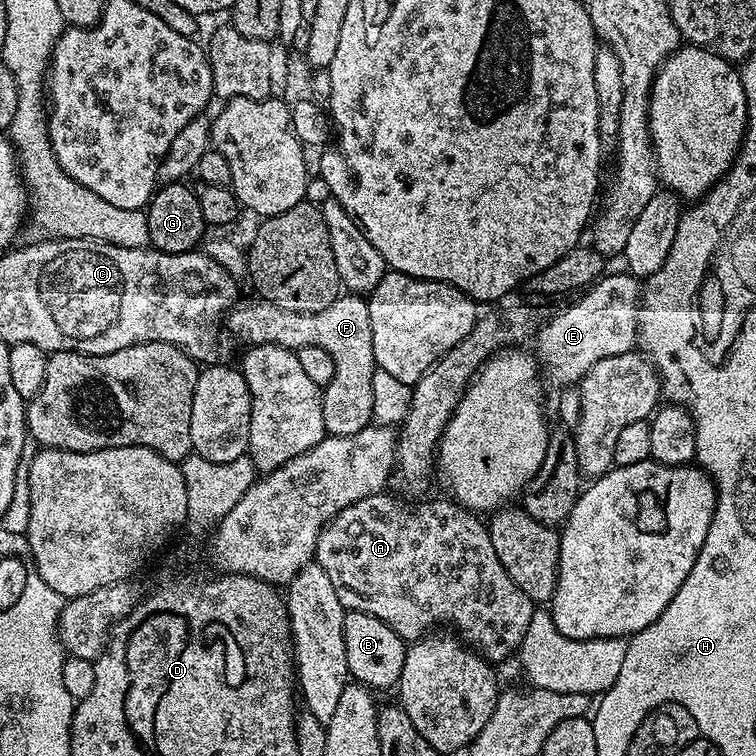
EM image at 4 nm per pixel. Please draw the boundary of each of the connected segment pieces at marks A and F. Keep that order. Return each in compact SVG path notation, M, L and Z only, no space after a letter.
M381 494L370 498L362 498L358 502L346 506L346 510L338 513L320 531L314 560L315 563L322 566L322 570L326 570L326 575L330 577L334 591L338 593L338 602L342 602L342 606L349 612L370 614L374 618L386 622L390 626L390 630L394 630L394 634L398 634L406 642L423 640L425 636L435 629L432 628L435 624L445 624L448 627L445 629L458 634L459 639L467 647L474 652L480 653L489 662L504 660L507 656L515 657L520 651L520 643L523 641L523 635L526 634L531 616L538 608L530 598L526 598L526 594L522 594L522 590L518 590L518 586L514 586L514 578L510 578L510 574L506 574L506 566L502 566L502 562L498 562L498 554L494 554L494 542L490 542L487 523L448 498L445 498L445 500L432 500L429 504L418 505L417 508L407 508L406 505L399 504L395 500L395 498L397 499L395 495L392 495L393 497L388 495Z
M341 294L326 310L314 314L298 314L253 298L249 304L237 303L226 317L226 328L233 332L244 346L263 344L278 338L285 348L322 346L334 362L334 378L322 389L322 422L329 436L349 436L373 423L373 379L377 370L374 358L374 334L370 334L368 301L360 294Z

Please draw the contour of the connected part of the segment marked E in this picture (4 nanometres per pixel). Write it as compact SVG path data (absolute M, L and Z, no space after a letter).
M627 271L605 274L591 288L581 291L573 299L577 300L562 309L545 328L543 325L534 337L534 355L543 379L549 385L576 386L590 366L602 362L602 358L633 351L640 331L641 291L641 281Z

